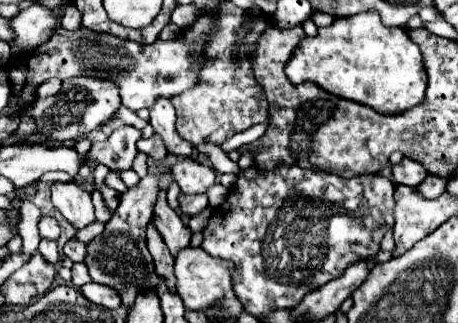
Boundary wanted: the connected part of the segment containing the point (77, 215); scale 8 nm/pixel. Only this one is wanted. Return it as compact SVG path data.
M54 183L52 203L74 225L76 231L96 221L90 193L82 191L76 183Z

